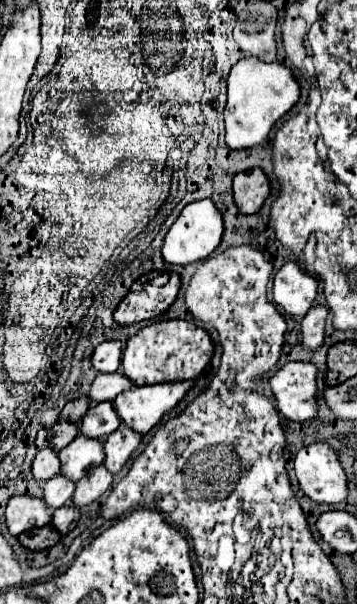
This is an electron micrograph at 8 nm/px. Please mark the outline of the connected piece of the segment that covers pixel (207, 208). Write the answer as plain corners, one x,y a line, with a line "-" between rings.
211,199
193,201
181,211
179,219
169,229
165,243
163,243
163,249
161,249
163,259
171,265
187,265
187,263
207,259
221,243
221,235
223,235
223,215
215,207
215,203

